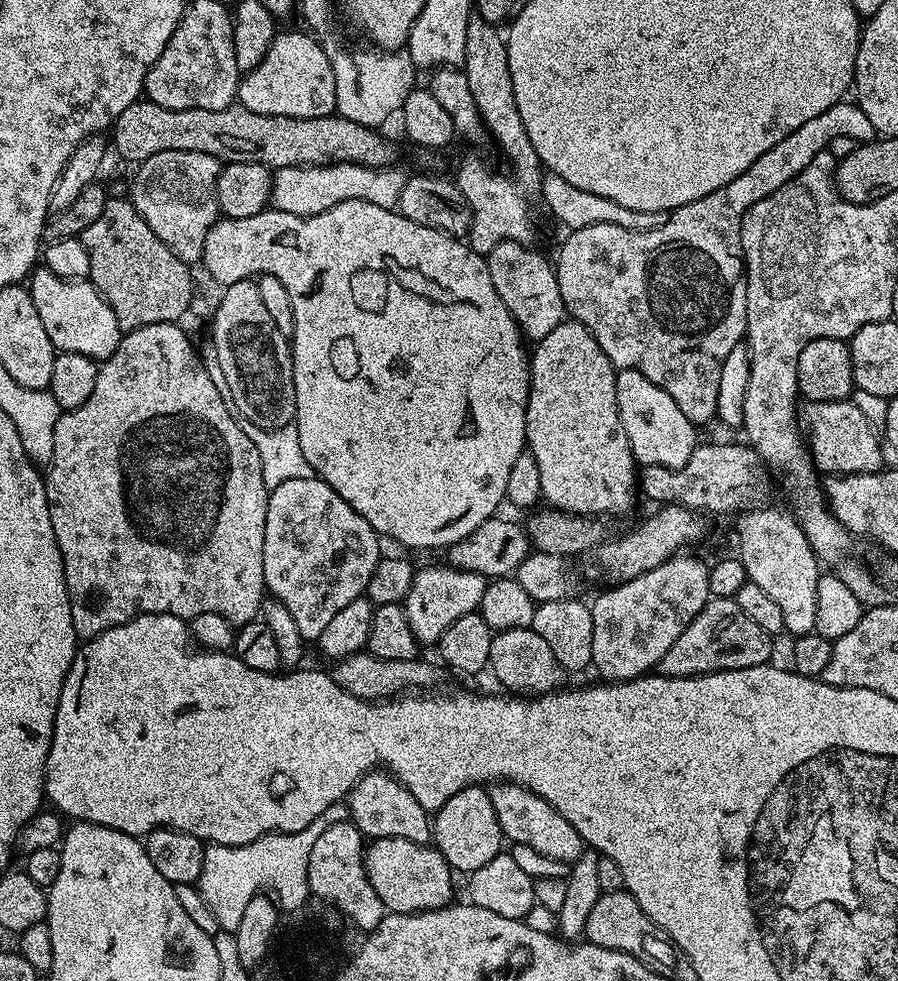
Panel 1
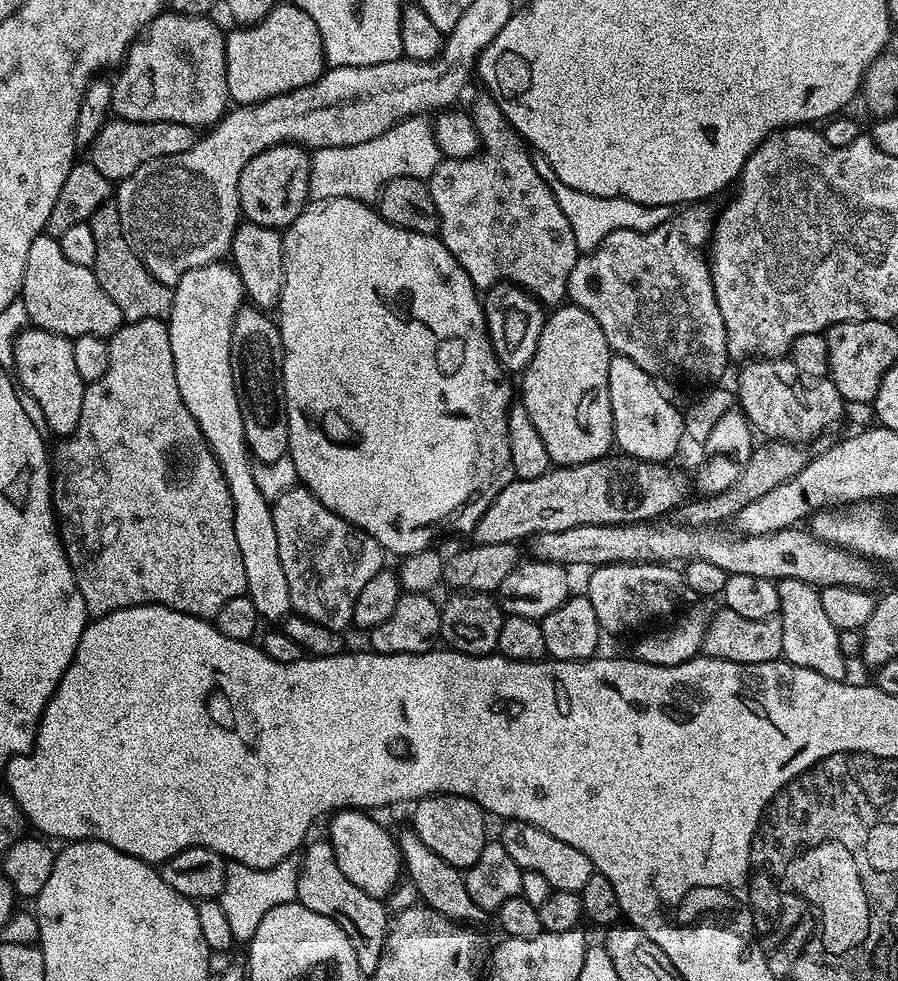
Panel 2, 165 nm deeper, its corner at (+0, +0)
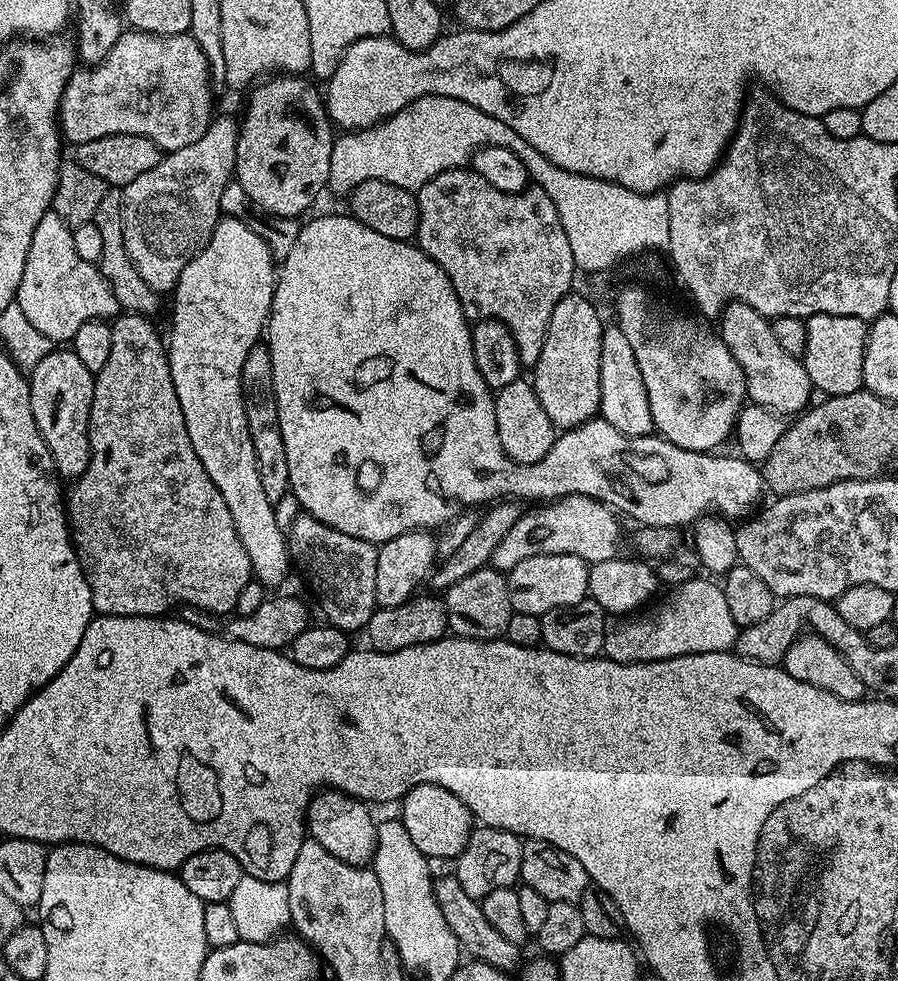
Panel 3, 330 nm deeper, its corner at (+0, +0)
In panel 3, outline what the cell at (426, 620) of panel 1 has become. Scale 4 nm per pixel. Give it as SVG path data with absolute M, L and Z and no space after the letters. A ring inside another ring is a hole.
M565 496L559 500L544 502L539 505L537 512L525 511L514 526L494 546L491 567L502 573L510 573L518 562L526 562L526 558L534 558L542 554L574 554L582 558L585 564L591 566L598 562L606 562L621 551L620 524L617 513L589 496Z

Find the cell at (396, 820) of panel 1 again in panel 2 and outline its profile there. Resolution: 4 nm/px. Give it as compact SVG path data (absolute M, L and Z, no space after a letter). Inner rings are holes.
M404 826L400 834L398 832L398 845L403 863L406 865L407 879L414 886L423 907L442 914L455 924L480 926L486 919L486 913L478 907L474 898L470 898L470 890L466 890L464 872L461 869L450 866L445 860L438 858L438 854L434 854L434 850L430 850L430 846L426 846L410 826Z

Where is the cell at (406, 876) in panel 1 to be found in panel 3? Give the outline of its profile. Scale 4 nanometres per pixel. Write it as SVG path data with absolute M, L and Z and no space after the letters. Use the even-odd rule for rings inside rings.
M320 790L308 803L306 832L311 839L330 850L334 858L342 858L347 864L367 865L372 860L378 845L378 824L372 821L373 809L363 800L356 800L345 792Z

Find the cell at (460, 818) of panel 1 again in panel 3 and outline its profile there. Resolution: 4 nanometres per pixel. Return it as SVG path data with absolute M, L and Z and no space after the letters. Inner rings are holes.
M433 784L414 786L402 797L400 806L398 819L404 824L411 841L424 856L433 861L452 862L462 854L474 827L474 817L468 807L458 802L454 794L450 794L450 790L442 790L442 786Z

